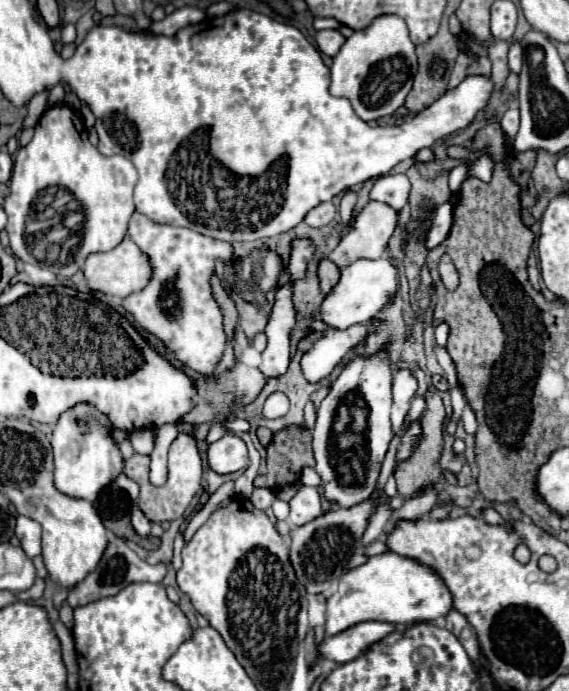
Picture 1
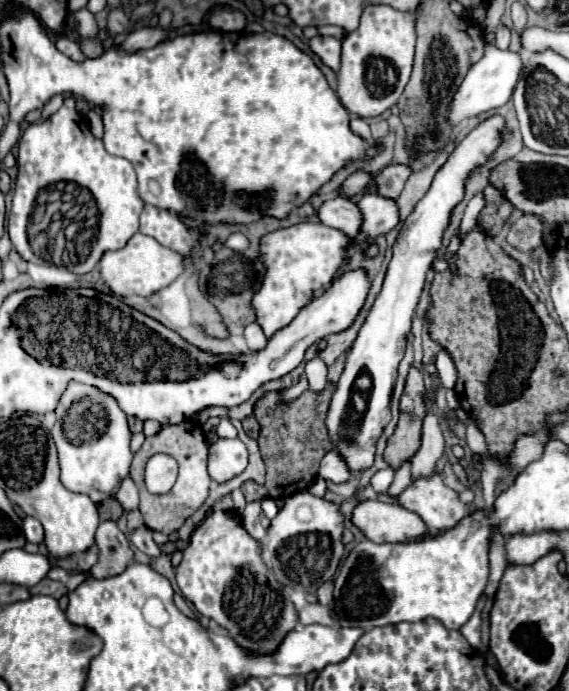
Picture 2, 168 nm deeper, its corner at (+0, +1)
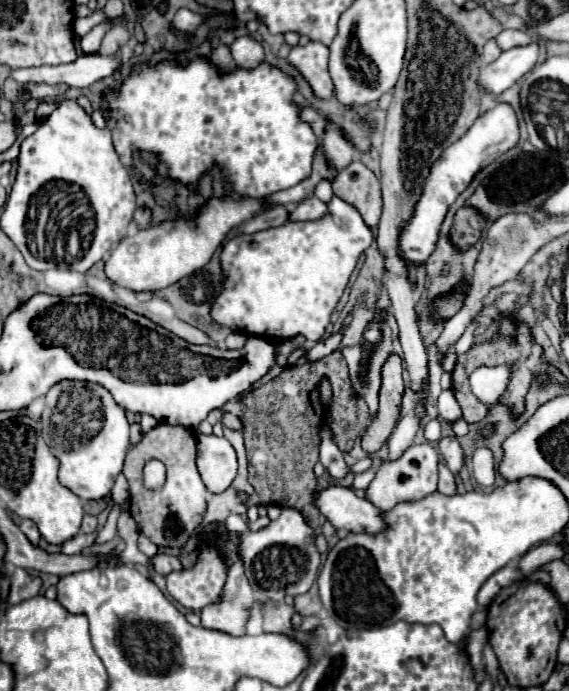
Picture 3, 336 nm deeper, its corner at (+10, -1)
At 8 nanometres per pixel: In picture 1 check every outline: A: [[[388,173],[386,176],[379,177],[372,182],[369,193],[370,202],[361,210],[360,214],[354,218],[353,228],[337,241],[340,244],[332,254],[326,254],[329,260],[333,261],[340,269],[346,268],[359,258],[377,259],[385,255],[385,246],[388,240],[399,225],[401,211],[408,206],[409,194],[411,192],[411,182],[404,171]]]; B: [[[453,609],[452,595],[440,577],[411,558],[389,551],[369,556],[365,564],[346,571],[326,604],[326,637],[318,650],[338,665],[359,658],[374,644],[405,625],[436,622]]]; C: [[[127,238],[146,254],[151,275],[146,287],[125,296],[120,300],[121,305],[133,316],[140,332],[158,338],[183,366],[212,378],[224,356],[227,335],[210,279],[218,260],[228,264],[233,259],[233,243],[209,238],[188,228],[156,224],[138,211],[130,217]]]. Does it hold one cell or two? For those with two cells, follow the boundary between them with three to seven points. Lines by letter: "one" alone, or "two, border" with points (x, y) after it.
A: two, border (370, 201), (381, 201), (400, 211)
B: two, border (400, 627), (390, 621), (367, 620), (355, 623), (339, 633), (326, 637)
C: one

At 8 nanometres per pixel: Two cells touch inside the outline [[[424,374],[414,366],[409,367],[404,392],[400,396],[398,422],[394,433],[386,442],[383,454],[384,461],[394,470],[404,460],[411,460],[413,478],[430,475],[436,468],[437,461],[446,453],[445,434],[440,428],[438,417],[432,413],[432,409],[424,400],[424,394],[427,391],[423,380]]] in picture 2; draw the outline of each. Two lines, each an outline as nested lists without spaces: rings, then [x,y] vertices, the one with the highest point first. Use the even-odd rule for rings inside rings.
[[[414,366],[409,367],[404,392],[400,396],[398,422],[383,454],[384,461],[394,470],[404,460],[412,459],[421,442],[423,418],[428,408],[424,400],[427,391],[424,374]]]
[[[428,407],[423,418],[421,442],[411,459],[413,478],[430,475],[436,468],[437,461],[446,453],[445,434],[438,422],[438,417]]]

